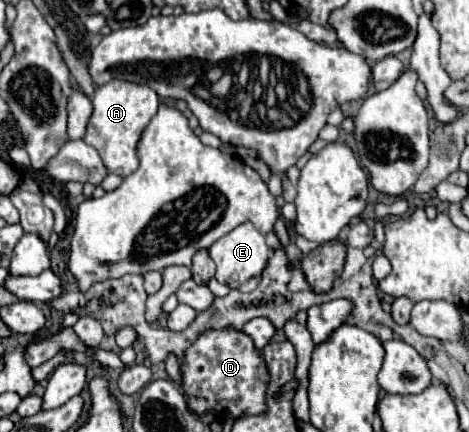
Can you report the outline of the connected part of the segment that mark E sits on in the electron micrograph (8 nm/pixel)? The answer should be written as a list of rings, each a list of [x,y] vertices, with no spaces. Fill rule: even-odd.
[[[244,222],[244,224],[236,226],[232,232],[228,232],[226,236],[222,236],[220,240],[216,240],[210,246],[208,254],[210,254],[210,258],[214,260],[214,264],[218,268],[216,270],[216,280],[220,284],[230,286],[230,288],[238,288],[242,282],[262,274],[262,270],[266,268],[266,262],[272,254],[272,248],[266,244],[264,236],[250,222]]]

